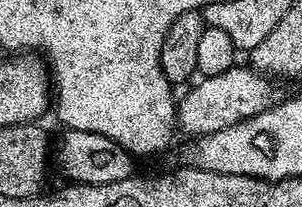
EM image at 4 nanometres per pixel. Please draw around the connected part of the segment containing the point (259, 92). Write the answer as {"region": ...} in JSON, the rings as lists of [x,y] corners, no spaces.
{"region":[[[235,66],[219,76],[208,76],[197,81],[199,84],[179,99],[176,104],[176,124],[190,138],[207,136],[216,130],[224,130],[241,120],[252,118],[275,103],[274,88],[269,79],[249,66]]]}

